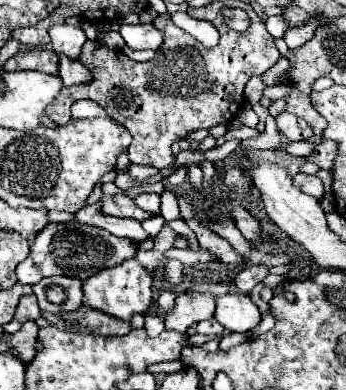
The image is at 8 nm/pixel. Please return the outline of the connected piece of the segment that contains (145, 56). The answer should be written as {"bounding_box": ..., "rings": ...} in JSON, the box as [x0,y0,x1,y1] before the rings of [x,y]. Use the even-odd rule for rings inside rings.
{"bounding_box":[124,47,156,63],"rings":[[[124,47],[124,53],[126,53],[130,59],[140,61],[140,63],[152,61],[152,59],[156,57],[156,51],[134,51],[134,49],[130,49],[130,47]]]}

